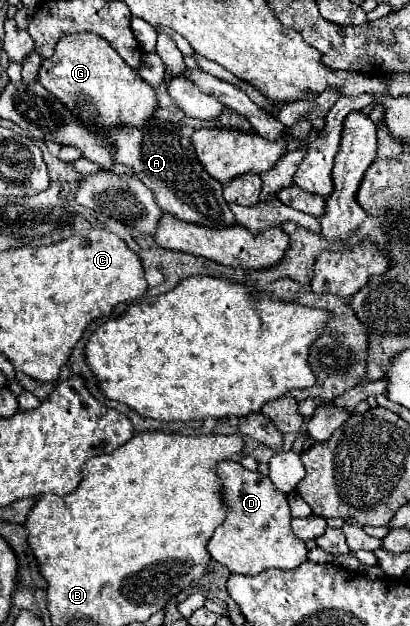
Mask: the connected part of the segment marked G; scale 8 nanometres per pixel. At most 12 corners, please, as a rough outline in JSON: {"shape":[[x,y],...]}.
{"shape":[[62,36],[38,82],[78,118],[142,126],[158,106],[102,36]]}

